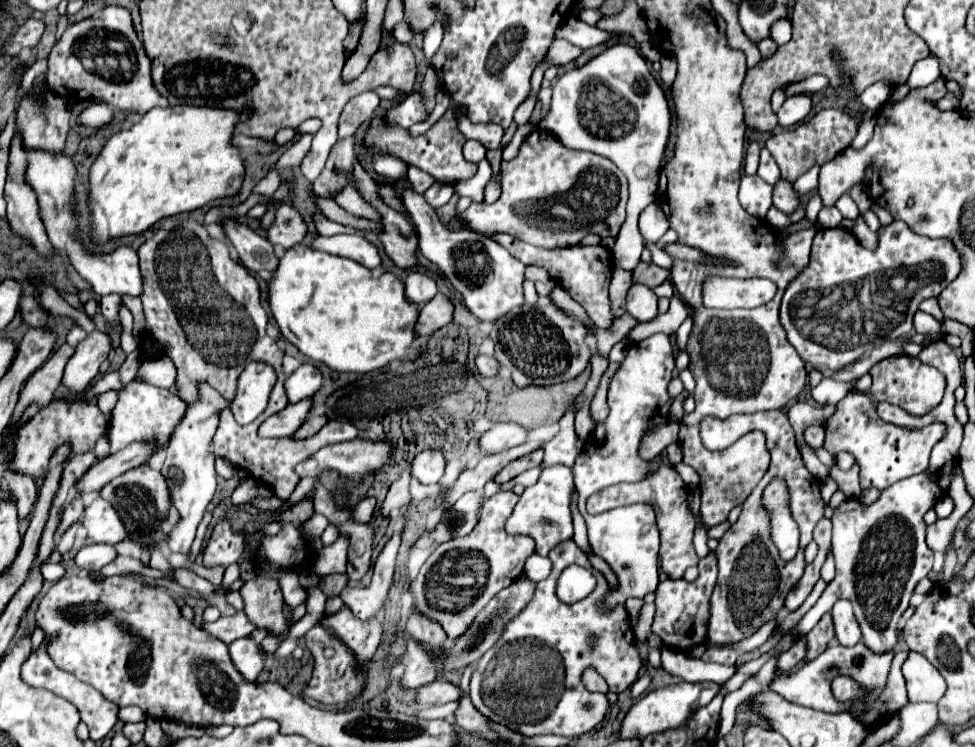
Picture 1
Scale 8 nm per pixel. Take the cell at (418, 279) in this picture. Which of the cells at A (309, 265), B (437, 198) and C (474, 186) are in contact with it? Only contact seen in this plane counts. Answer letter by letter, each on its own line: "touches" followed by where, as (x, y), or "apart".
A: touches (407, 297)
B: apart
C: apart

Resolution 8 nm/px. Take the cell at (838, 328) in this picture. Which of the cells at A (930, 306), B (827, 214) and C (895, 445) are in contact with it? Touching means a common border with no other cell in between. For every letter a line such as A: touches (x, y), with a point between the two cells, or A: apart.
A: touches (924, 300)
B: touches (829, 227)
C: apart

